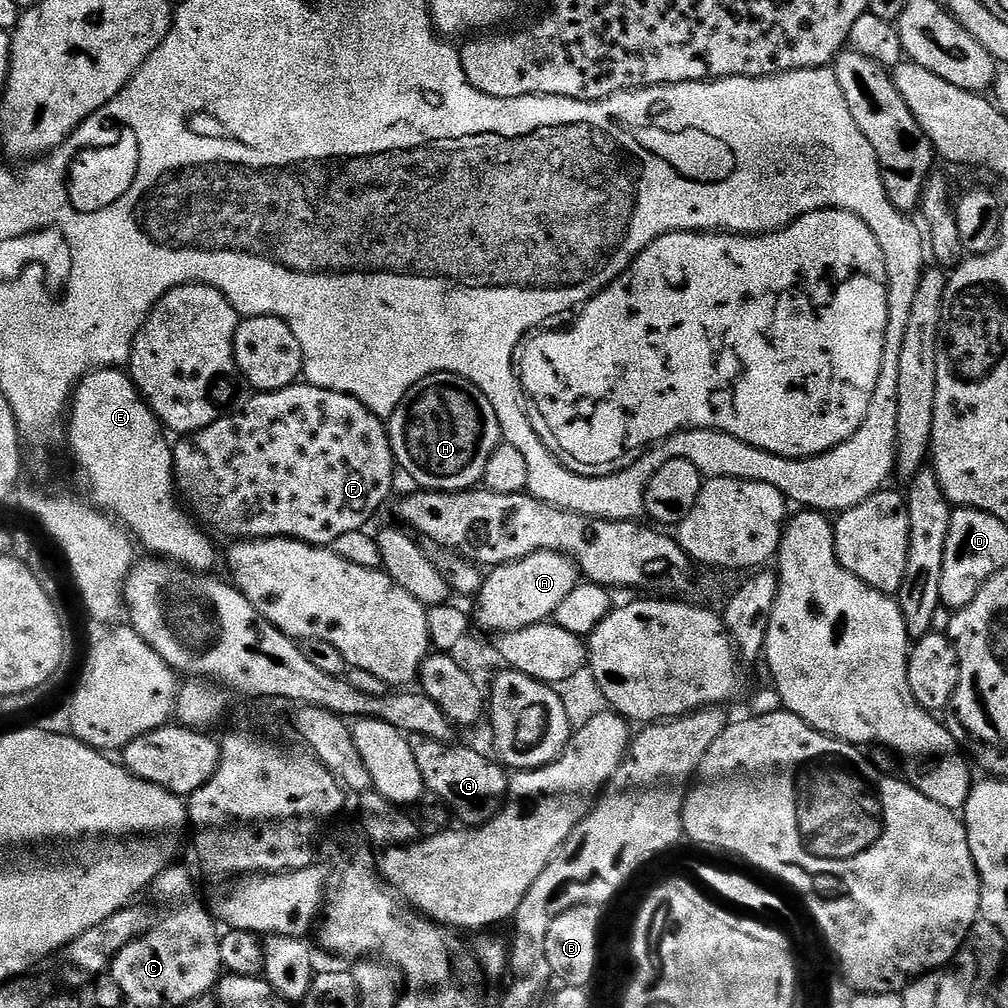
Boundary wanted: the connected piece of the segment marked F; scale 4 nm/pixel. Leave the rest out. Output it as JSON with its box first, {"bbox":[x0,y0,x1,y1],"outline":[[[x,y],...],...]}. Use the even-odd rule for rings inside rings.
{"bbox":[172,382,398,546],"outline":[[[297,382],[277,392],[256,392],[253,397],[253,400],[245,399],[242,407],[233,412],[231,416],[223,416],[218,422],[185,435],[177,439],[180,440],[178,442],[175,441],[172,457],[174,458],[176,491],[182,497],[183,503],[194,513],[195,519],[203,522],[209,529],[217,528],[224,536],[236,536],[232,538],[253,540],[283,538],[301,540],[304,544],[317,546],[331,546],[335,540],[342,538],[342,534],[350,534],[350,530],[367,529],[368,519],[387,502],[388,495],[392,492],[392,479],[398,476],[396,455],[392,453],[385,421],[375,416],[362,402],[358,402],[358,398],[350,394],[319,388],[307,382]]]}

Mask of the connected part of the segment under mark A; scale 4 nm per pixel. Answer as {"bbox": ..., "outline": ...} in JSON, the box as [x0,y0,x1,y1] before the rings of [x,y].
{"bbox":[474,552,582,630],"outline":[[[535,552],[521,560],[515,560],[509,564],[498,564],[491,569],[492,572],[483,577],[479,592],[474,597],[476,603],[476,616],[484,628],[496,628],[495,630],[515,630],[517,628],[529,628],[535,624],[543,624],[555,617],[558,605],[574,590],[576,584],[581,583],[582,573],[576,567],[575,562],[569,556],[563,556],[560,552]]]}

